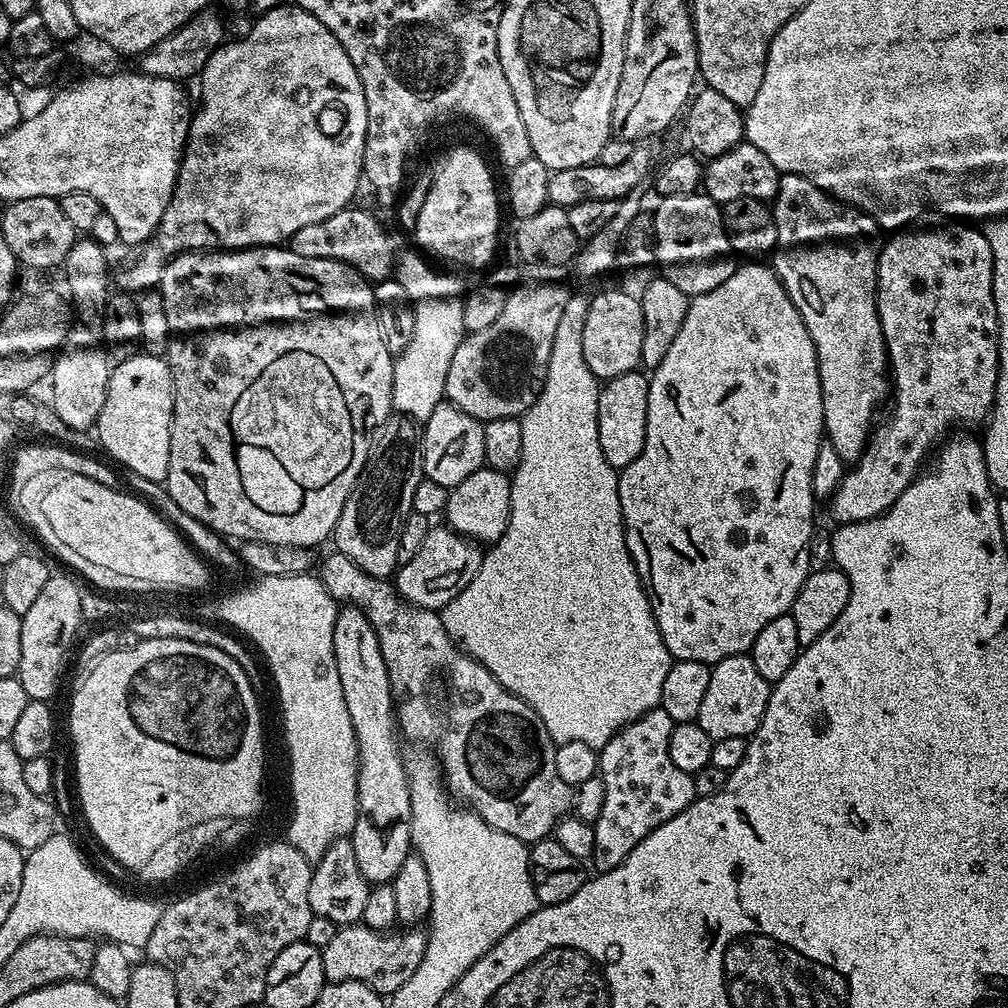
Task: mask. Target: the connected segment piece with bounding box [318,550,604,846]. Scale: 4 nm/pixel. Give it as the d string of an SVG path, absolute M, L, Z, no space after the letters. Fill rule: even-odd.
M335 550L329 552L329 556L325 560L323 557L318 564L320 581L333 600L344 606L360 608L374 626L378 634L378 646L382 646L382 658L386 662L392 691L398 701L399 727L403 731L405 728L416 740L432 740L435 736L440 739L439 759L442 761L442 775L449 793L461 805L470 805L473 812L494 826L494 830L502 830L502 834L510 834L529 846L537 840L551 837L556 824L565 816L574 815L580 820L595 822L602 810L604 797L604 784L599 775L578 785L562 782L554 767L557 743L550 738L542 718L538 718L536 711L522 702L522 698L506 691L502 682L498 682L498 678L494 678L486 666L456 647L448 636L440 612L407 603L391 579L366 574L366 570L354 566L346 554ZM444 671L448 671L448 705L444 708L444 716L439 716L428 697L428 683Z

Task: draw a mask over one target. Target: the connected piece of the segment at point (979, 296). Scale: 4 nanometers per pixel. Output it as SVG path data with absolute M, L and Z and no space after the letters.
M948 218L940 223L944 224L928 224L925 228L916 228L920 226L905 227L895 234L889 235L892 237L889 240L887 237L880 249L880 257L876 263L876 305L878 306L878 318L882 326L886 350L888 351L890 384L894 389L890 396L892 416L886 417L884 421L881 419L873 427L872 435L869 436L868 444L861 452L859 460L855 461L845 471L842 482L837 486L836 493L830 501L832 516L836 519L835 523L837 525L853 524L854 522L862 522L875 516L881 516L887 508L894 506L894 502L898 502L902 490L906 490L906 486L910 486L912 481L920 475L925 467L926 457L949 435L947 432L951 428L956 428L959 424L983 425L992 411L992 403L996 397L998 370L1000 369L1000 331L998 330L998 318L996 317L994 294L992 293L992 251L990 250L990 242L986 242L986 238L980 233L979 227L973 226L971 223L961 222L956 218Z

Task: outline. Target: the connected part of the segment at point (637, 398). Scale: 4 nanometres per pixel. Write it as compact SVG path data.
M640 370L603 381L598 394L598 446L602 446L602 458L606 458L614 469L630 466L630 462L642 454L642 446L646 442L648 382L649 377Z

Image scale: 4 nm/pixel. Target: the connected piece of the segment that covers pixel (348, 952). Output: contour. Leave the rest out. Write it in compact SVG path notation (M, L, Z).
M360 922L341 926L338 934L334 934L334 939L330 941L330 946L322 949L325 981L333 984L357 980L368 984L381 996L391 997L398 990L398 986L404 985L409 978L414 978L414 970L418 970L428 945L427 935L416 926L404 930L401 936L396 935L375 932L365 928Z

